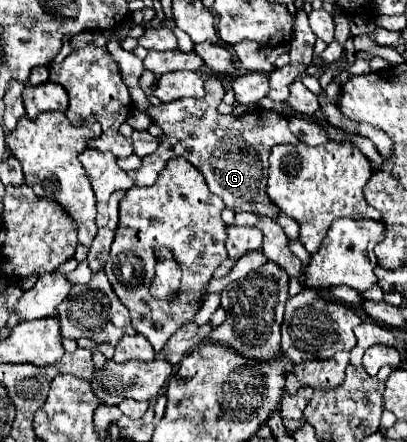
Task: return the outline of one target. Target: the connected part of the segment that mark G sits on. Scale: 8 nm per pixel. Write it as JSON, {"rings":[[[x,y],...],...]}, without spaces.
{"rings":[[[210,77],[204,81],[206,95],[202,99],[178,99],[170,103],[162,103],[158,107],[140,109],[146,113],[152,123],[162,129],[160,145],[152,155],[142,159],[142,167],[132,171],[134,185],[150,187],[154,185],[158,173],[172,157],[188,159],[204,177],[212,193],[222,197],[228,209],[234,213],[250,211],[266,215],[284,229],[288,239],[298,239],[298,223],[282,213],[266,193],[266,179],[268,179],[268,155],[270,149],[278,143],[296,143],[298,139],[288,129],[288,119],[276,111],[256,109],[242,115],[222,115],[218,105],[226,93],[226,87],[216,79]]]}

